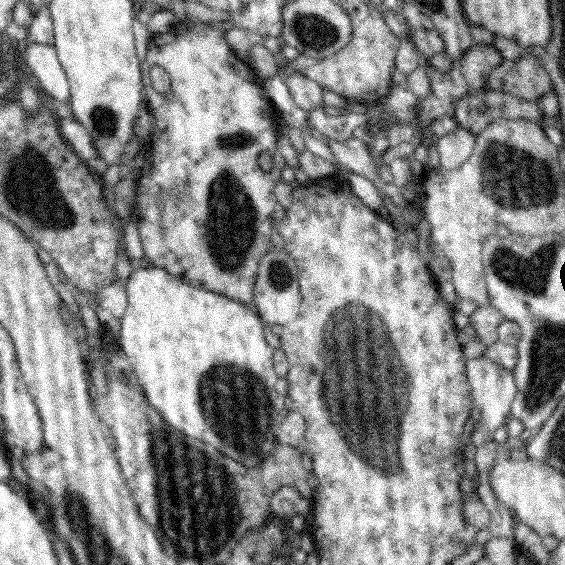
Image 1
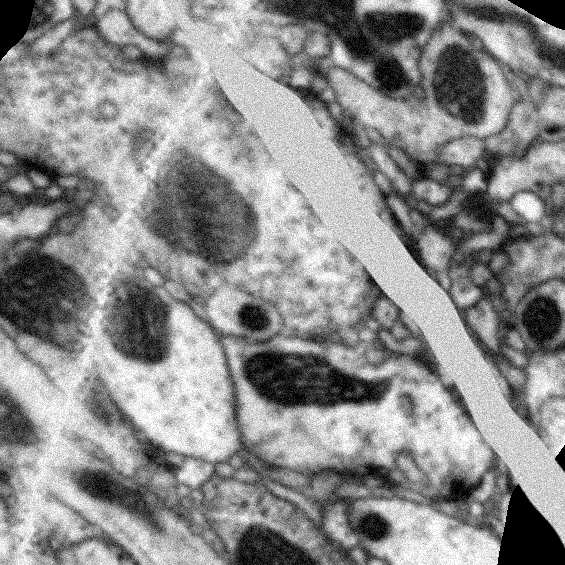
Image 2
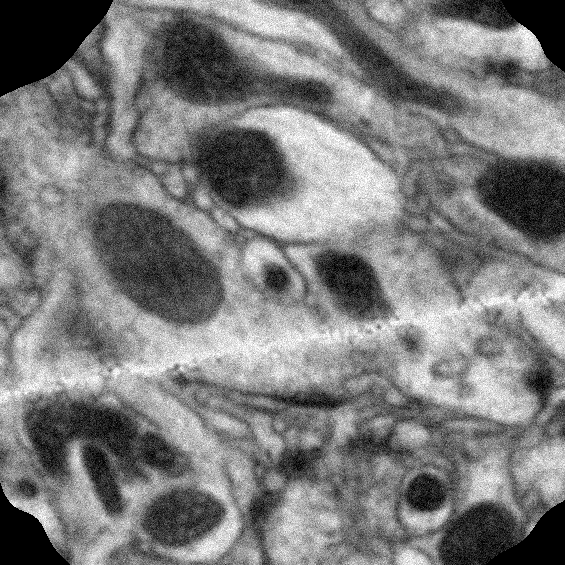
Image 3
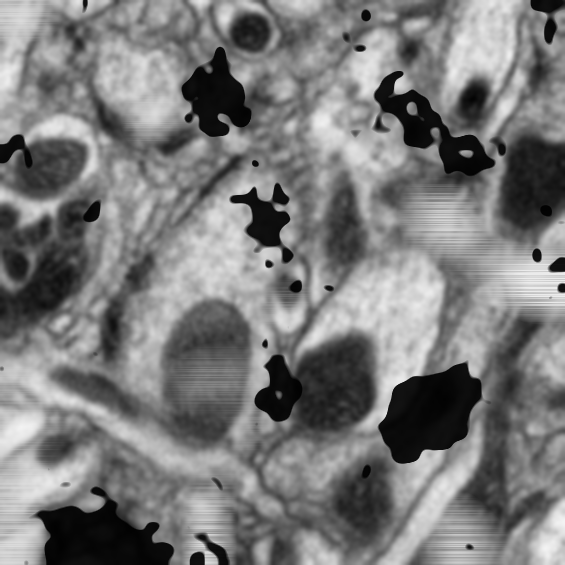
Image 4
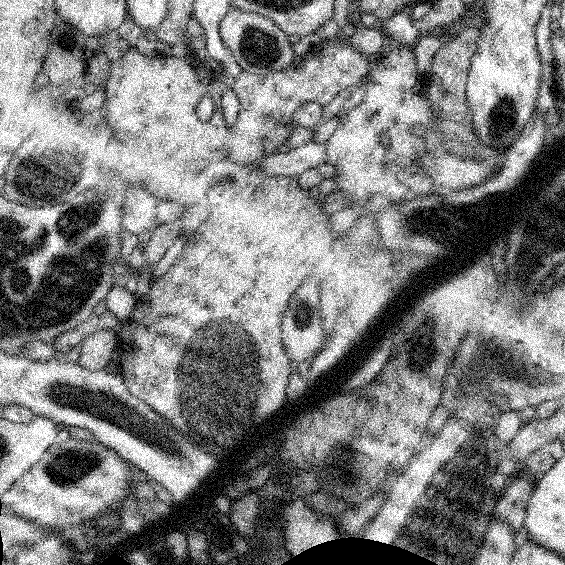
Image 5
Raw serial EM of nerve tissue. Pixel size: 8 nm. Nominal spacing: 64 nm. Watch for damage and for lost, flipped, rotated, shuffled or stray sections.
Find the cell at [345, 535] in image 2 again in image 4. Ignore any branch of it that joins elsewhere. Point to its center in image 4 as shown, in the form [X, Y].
[432, 151]

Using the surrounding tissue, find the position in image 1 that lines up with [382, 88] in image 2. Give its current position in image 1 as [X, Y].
[483, 257]

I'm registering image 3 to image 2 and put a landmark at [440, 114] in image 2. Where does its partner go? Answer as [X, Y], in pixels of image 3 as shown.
[202, 481]

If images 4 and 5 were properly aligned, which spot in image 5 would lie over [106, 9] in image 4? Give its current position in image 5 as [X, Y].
[113, 29]

